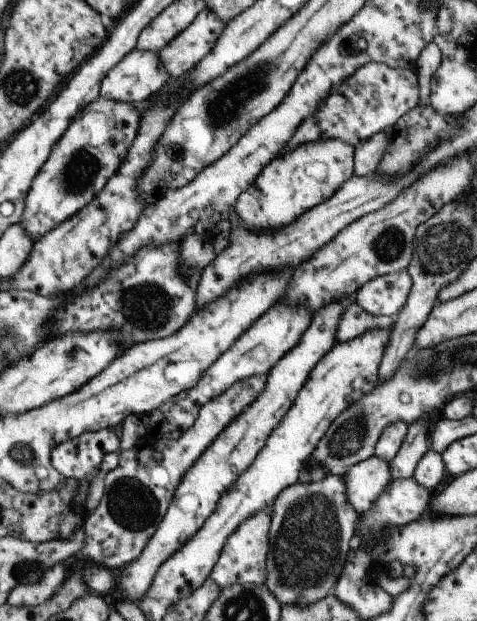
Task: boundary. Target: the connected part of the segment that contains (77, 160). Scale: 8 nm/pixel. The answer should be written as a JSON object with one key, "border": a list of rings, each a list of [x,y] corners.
{"border":[[[99,96],[80,109],[77,116],[70,121],[33,178],[24,201],[22,216],[18,224],[31,236],[33,242],[92,201],[110,176],[116,172],[126,156],[128,147],[133,143],[139,127],[139,112],[133,104],[112,99],[106,100]]]}

